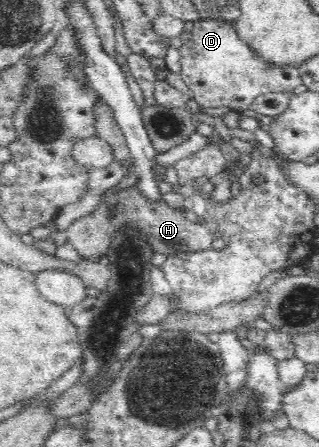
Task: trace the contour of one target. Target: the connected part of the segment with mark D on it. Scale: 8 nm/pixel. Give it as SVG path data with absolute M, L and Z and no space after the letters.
M200 18L194 22L190 31L191 36L179 48L180 74L201 108L229 107L241 112L249 109L251 103L261 94L290 94L302 84L299 69L286 66L274 68L258 60L252 50L239 40L234 21Z

